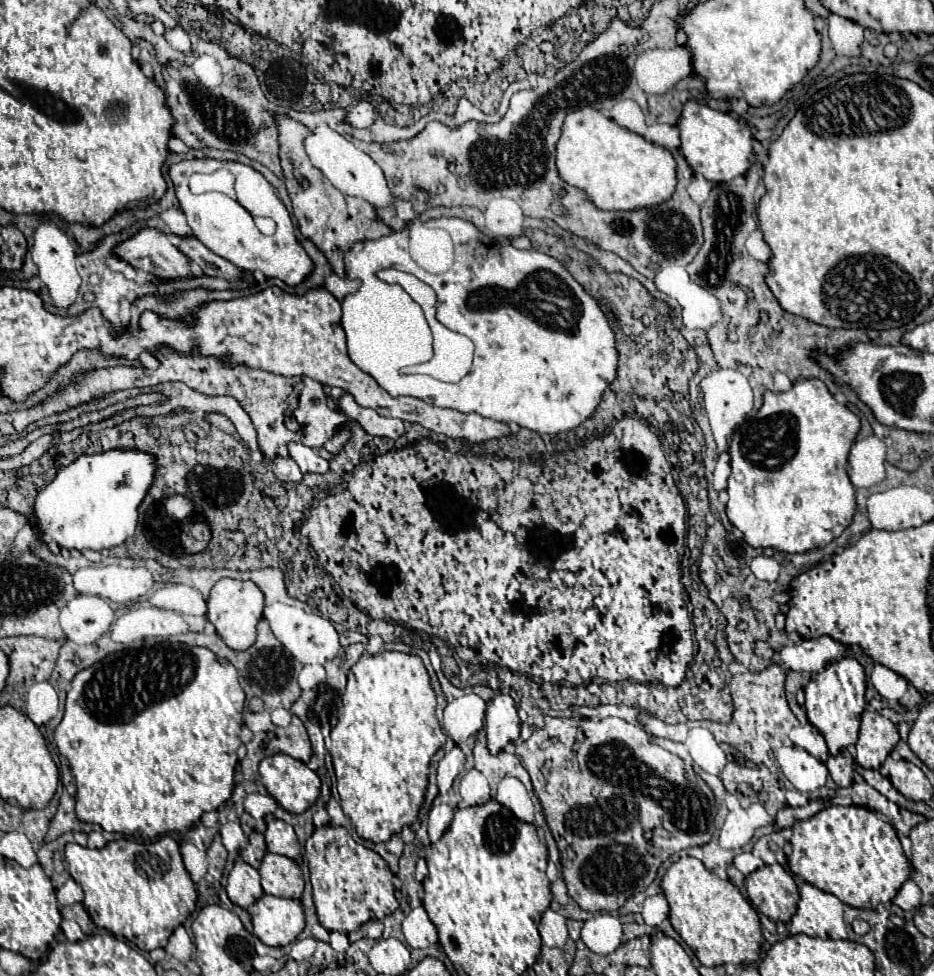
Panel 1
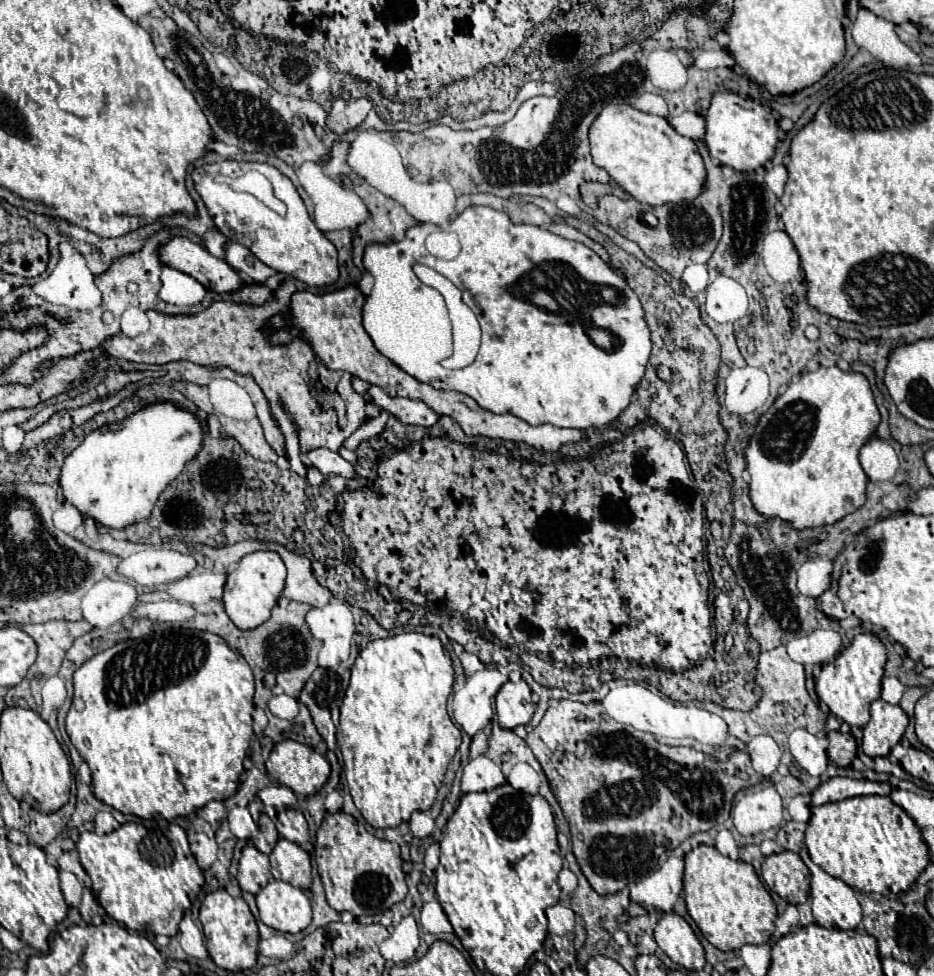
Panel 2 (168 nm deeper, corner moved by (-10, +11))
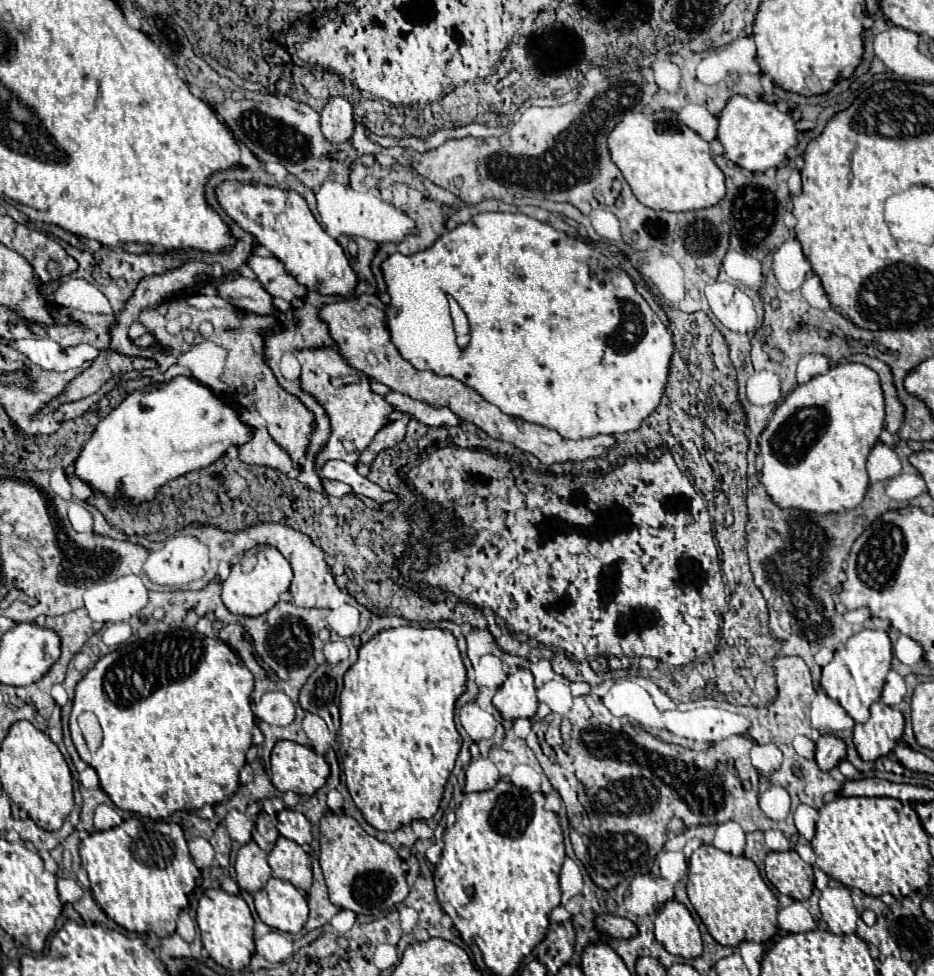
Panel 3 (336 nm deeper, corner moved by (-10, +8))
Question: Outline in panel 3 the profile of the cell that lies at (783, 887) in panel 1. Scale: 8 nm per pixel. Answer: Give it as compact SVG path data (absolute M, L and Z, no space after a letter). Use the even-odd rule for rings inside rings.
M796 851L768 853L764 861L768 881L782 893L796 901L806 901L814 891L812 867L800 859Z

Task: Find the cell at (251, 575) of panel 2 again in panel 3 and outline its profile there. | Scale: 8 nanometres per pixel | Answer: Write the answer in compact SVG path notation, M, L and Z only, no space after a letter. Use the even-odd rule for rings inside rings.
M256 545L246 551L236 565L232 565L230 577L222 583L222 601L226 609L234 615L244 617L258 617L268 613L280 599L284 591L288 591L292 581L292 567L282 557L276 547L270 545Z

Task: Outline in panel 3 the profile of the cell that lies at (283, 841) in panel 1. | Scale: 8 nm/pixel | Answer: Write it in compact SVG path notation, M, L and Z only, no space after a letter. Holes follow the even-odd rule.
M284 809L278 813L278 825L276 829L280 831L282 837L296 841L298 845L310 843L312 841L312 833L310 833L310 821L292 809Z

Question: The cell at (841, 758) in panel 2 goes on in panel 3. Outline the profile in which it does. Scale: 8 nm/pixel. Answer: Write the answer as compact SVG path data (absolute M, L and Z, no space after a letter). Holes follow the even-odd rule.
M820 735L816 741L816 763L822 771L830 771L846 759L846 743L836 735Z

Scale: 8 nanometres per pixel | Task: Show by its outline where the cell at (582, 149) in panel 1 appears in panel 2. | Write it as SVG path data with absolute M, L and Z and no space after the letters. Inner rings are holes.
M608 104L590 128L592 160L626 192L648 206L694 200L706 186L706 168L694 140L678 134L666 118L640 112L630 104Z

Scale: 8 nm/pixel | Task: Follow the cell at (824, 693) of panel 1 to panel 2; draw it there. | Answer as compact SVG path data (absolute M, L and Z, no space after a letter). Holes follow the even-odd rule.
M870 632L856 634L854 640L838 654L834 662L822 666L816 678L816 694L830 708L830 712L842 718L850 726L864 728L870 720L870 704L880 698L880 682L884 676L886 646L878 636Z

